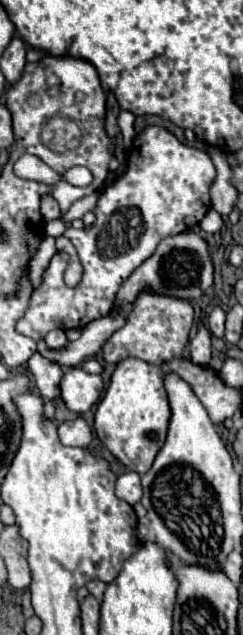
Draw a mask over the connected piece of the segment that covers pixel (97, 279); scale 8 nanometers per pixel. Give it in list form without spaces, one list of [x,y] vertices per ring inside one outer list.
[[[146,127],[134,138],[131,150],[133,151],[128,156],[130,158],[128,171],[114,185],[104,189],[98,199],[98,205],[94,209],[96,223],[86,229],[70,227],[66,233],[70,237],[70,241],[74,243],[78,257],[84,265],[84,279],[78,283],[78,287],[74,287],[74,289],[68,287],[62,279],[64,269],[68,265],[68,257],[66,255],[60,257],[60,253],[56,253],[42,275],[40,287],[36,287],[30,295],[28,309],[16,325],[18,333],[22,333],[34,341],[40,341],[52,329],[82,329],[90,321],[108,315],[114,307],[114,297],[116,297],[118,289],[122,287],[122,283],[126,281],[126,277],[130,277],[130,273],[154,253],[158,243],[164,237],[184,233],[186,229],[198,225],[204,219],[204,215],[208,213],[210,185],[216,177],[216,169],[206,151],[180,143],[164,127]]]

